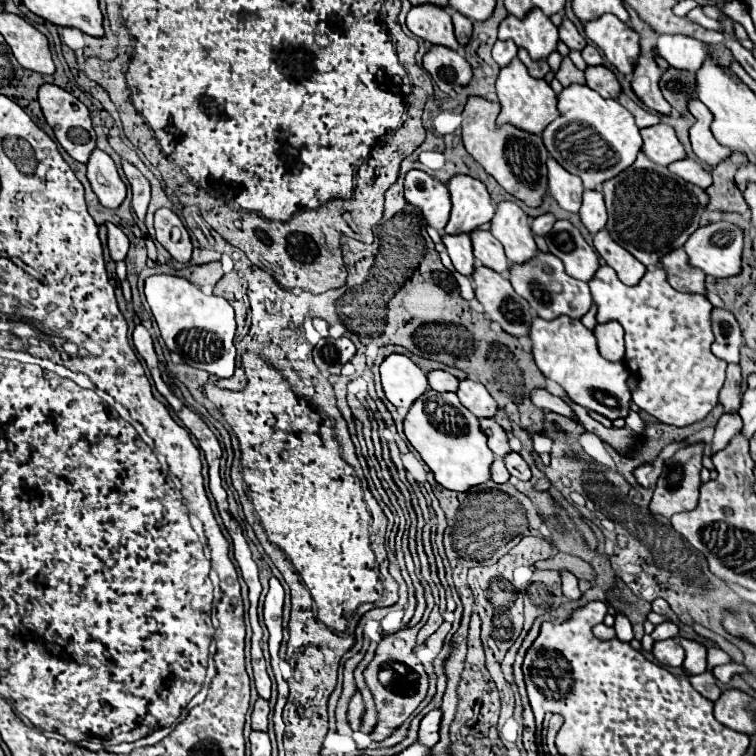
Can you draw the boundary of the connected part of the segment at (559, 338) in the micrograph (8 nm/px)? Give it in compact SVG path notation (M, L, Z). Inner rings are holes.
M559 316L555 320L543 320L543 318L533 318L531 328L529 328L529 338L533 342L533 358L539 370L545 374L545 378L555 380L561 384L567 392L567 396L593 412L603 414L609 420L615 418L625 418L629 410L629 400L631 392L627 388L627 378L629 378L629 368L625 364L611 364L607 362L595 344L593 332L587 330L579 320L569 318L569 316ZM607 396L617 400L617 406L607 404Z

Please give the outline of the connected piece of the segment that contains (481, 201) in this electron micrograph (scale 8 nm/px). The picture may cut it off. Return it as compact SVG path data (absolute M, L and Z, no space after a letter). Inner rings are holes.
M467 174L451 176L447 184L451 192L451 218L445 226L445 232L473 232L477 226L489 222L495 214L495 206L487 192L487 186L481 180L475 180Z

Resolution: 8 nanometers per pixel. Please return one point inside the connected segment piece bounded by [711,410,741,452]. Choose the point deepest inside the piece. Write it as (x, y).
(729, 424)

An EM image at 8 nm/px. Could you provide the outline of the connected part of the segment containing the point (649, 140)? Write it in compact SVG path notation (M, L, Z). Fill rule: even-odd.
M655 124L649 128L641 128L641 136L643 136L643 148L641 152L653 160L655 164L667 166L675 160L685 158L685 150L681 146L681 142L675 136L675 130L669 124Z

